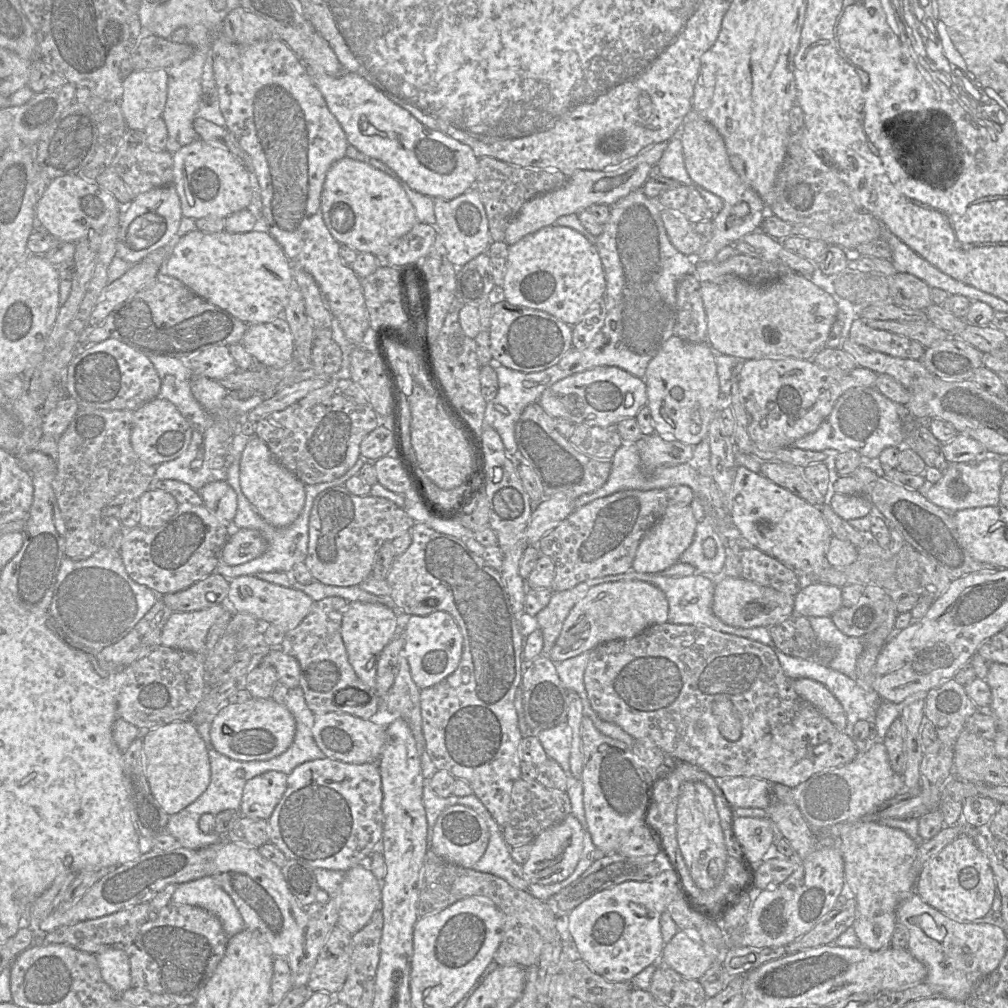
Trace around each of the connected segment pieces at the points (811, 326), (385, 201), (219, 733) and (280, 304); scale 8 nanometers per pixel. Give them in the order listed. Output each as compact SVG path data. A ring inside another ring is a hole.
M789 272L781 278L763 283L752 284L737 277L721 277L713 281L701 283L701 297L704 304L704 309L707 317L707 342L713 349L716 349L722 354L733 356L741 360L749 359L783 359L795 358L799 360L812 360L813 356L825 348L826 340L830 333L833 324L838 315L838 305L823 289L816 286L809 278L804 277L796 272Z
M344 157L327 172L322 196L323 221L331 235L357 252L377 254L418 223L402 184L368 163Z
M252 698L223 706L211 722L211 741L221 754L239 761L269 760L284 753L293 743L296 721L285 706L270 699Z
M191 231L179 240L159 273L180 280L199 297L248 325L283 317L294 283L290 259L267 231Z

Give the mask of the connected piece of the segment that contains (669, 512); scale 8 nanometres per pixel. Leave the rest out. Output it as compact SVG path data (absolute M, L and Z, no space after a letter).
M690 505L667 508L659 521L642 538L632 563L633 570L638 573L657 574L678 562L693 541L697 522Z

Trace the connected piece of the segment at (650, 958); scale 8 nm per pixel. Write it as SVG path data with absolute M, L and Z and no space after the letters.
M671 869L666 870L651 881L626 881L595 894L568 914L565 927L579 952L580 958L593 972L610 982L630 981L643 969L660 960L664 947L660 916L666 911L669 903L679 898L675 874Z

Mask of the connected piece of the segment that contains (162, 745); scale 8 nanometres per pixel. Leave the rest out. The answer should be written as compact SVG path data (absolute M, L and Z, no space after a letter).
M190 720L142 731L141 736L150 790L162 809L174 815L198 799L210 783L211 766L205 741Z

